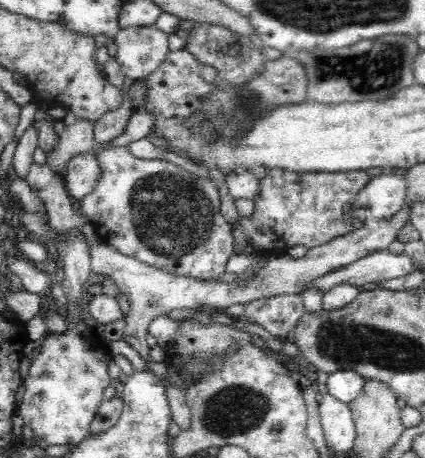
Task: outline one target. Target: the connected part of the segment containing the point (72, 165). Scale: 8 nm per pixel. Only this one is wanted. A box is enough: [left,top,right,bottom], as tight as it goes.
[63,151,101,203]

